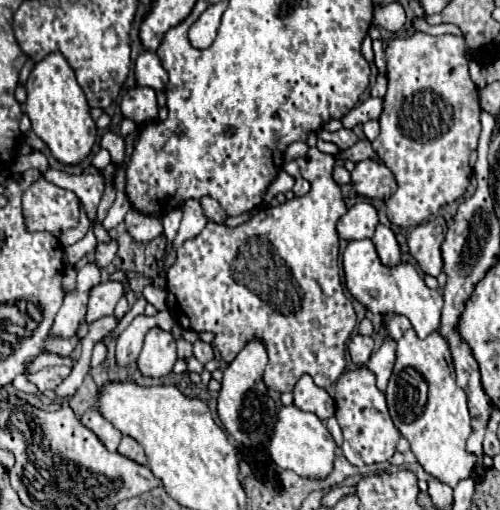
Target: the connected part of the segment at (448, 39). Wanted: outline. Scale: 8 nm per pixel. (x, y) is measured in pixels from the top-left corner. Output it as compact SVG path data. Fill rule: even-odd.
M414 33L412 37L396 37L386 45L388 57L388 91L384 97L384 111L378 119L380 135L372 141L374 151L384 165L396 175L398 189L386 199L386 215L398 227L412 227L436 213L442 205L464 197L474 171L470 167L470 153L480 137L480 105L478 87L468 75L466 41L458 35L428 35Z

